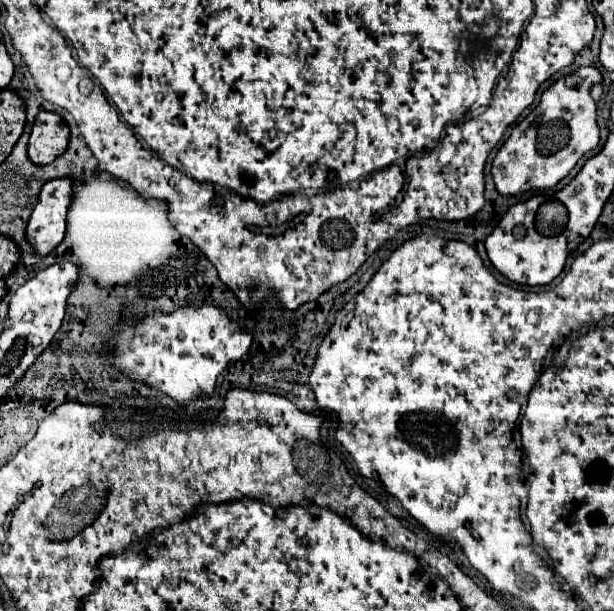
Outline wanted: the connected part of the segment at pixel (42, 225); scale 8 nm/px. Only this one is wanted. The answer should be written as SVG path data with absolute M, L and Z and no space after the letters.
M70 179L46 181L26 225L26 239L40 257L60 245L66 231L66 211L72 199Z

